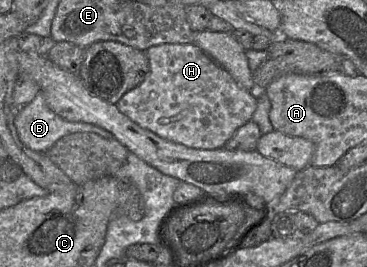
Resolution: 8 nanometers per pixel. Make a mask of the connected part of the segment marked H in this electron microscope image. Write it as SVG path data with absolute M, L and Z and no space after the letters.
M162 44L152 46L145 52L150 64L147 77L115 104L121 113L140 127L190 148L215 150L222 148L239 127L252 120L257 98L238 85L222 66L195 44Z

